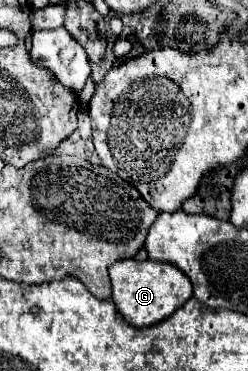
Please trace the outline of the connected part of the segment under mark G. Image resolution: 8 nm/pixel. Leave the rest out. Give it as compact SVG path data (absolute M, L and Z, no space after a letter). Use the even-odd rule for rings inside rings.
M119 260L109 268L111 276L111 288L113 288L113 304L123 314L123 318L131 326L153 326L161 322L163 318L169 318L183 302L187 302L193 296L193 286L187 280L185 274L177 266L171 264L159 264L153 260Z

